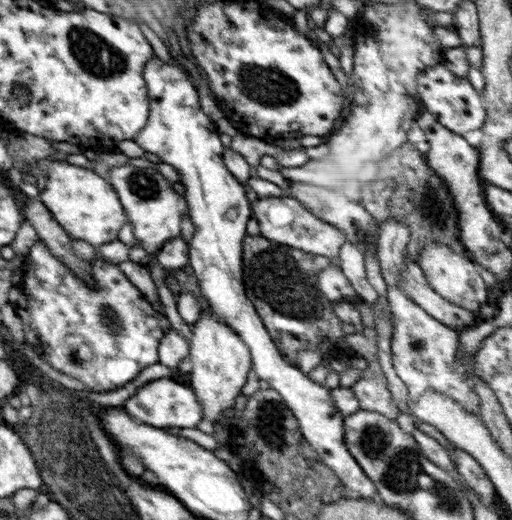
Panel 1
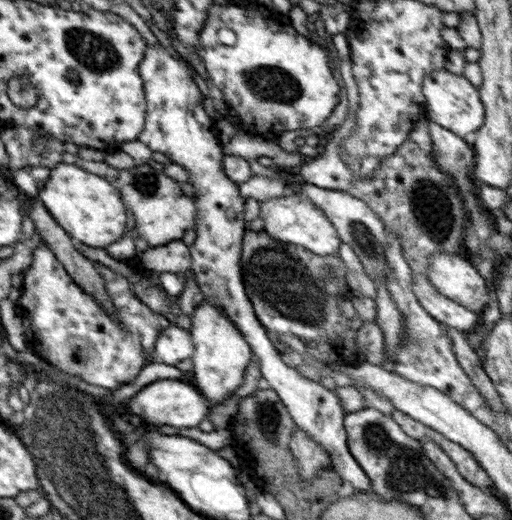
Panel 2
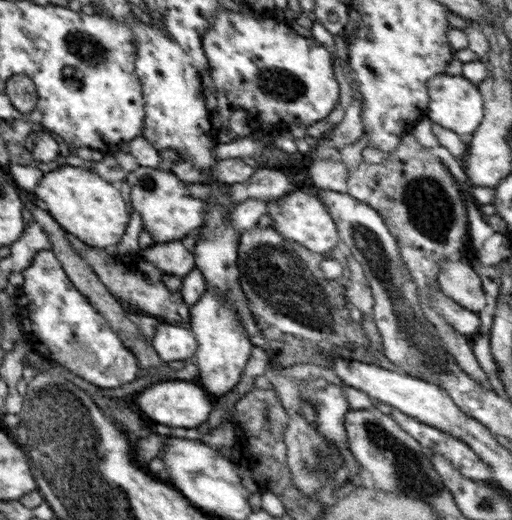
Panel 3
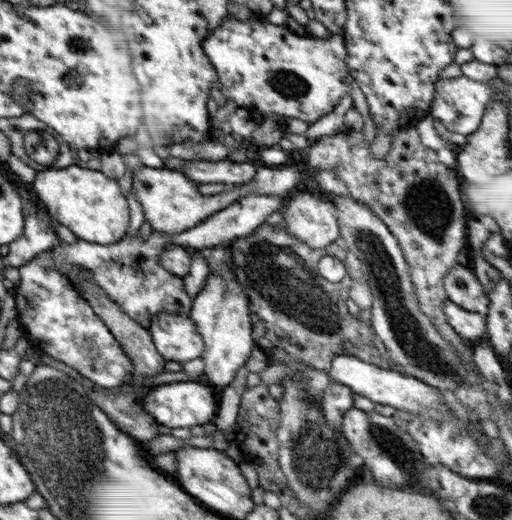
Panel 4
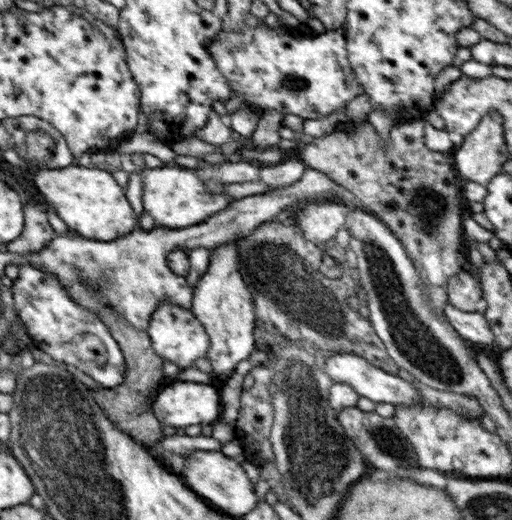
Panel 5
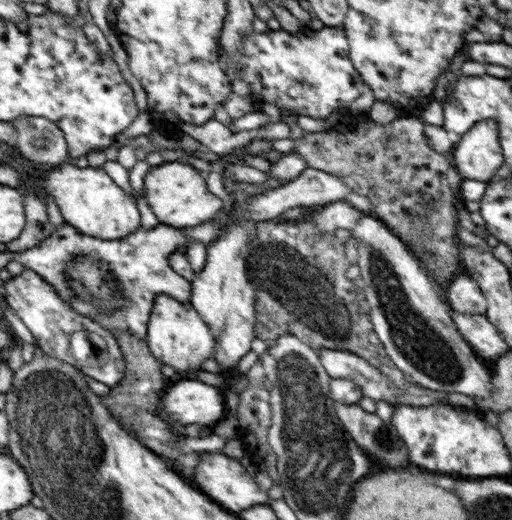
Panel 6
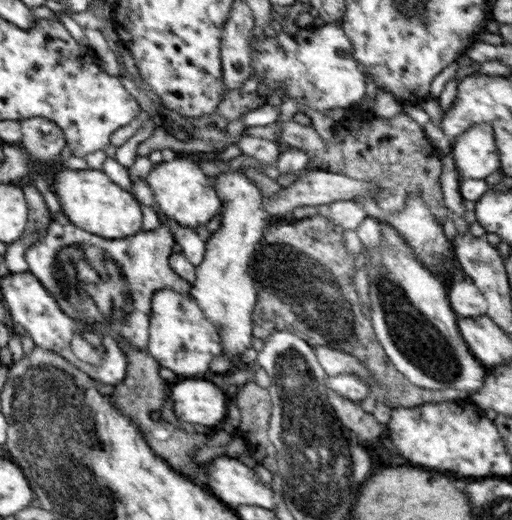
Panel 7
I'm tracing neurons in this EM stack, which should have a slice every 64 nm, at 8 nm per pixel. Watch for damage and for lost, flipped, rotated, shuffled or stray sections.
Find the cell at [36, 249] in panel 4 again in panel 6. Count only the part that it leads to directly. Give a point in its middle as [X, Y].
[37, 227]

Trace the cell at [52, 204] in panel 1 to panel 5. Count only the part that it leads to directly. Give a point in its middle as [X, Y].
[93, 204]

